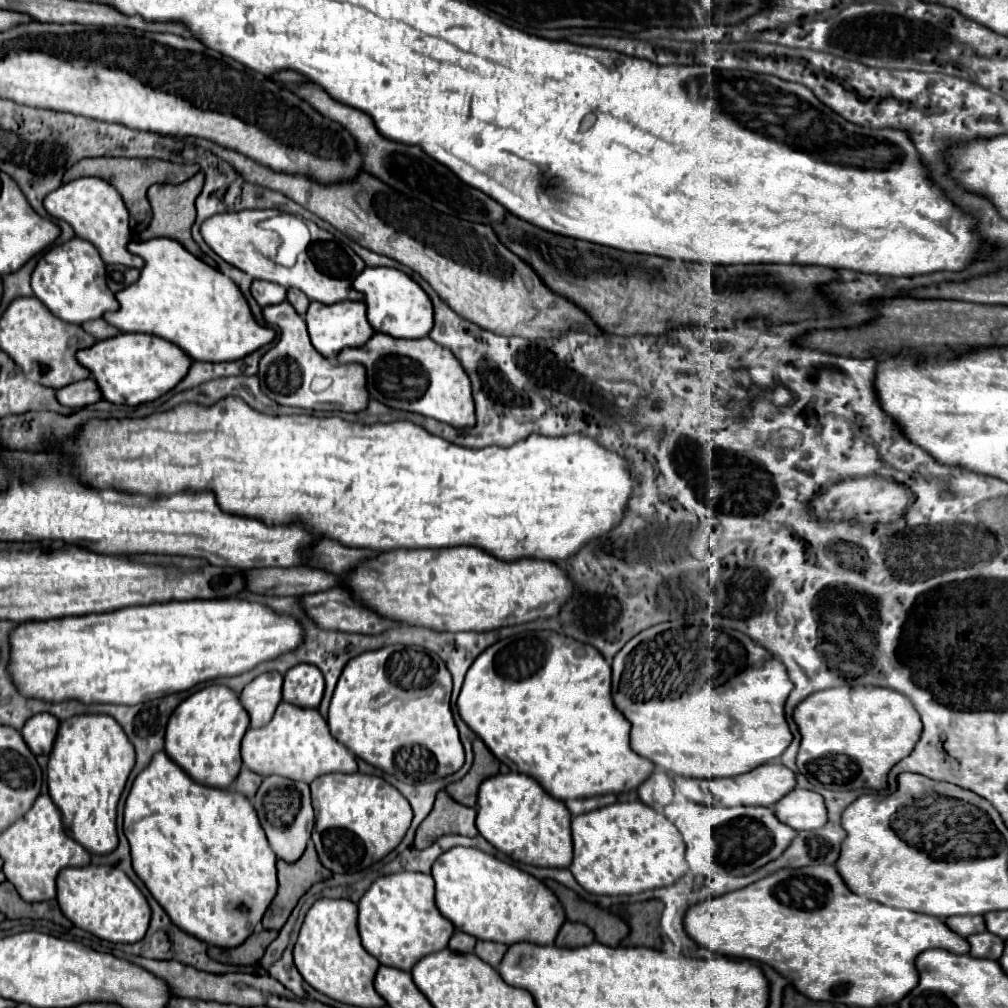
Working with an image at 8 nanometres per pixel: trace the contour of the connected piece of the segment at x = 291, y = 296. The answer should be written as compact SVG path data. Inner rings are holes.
M288 290L288 302L294 306L294 310L300 314L300 316L304 316L306 314L306 310L308 310L308 304L310 304L310 300L306 298L306 294L302 294L300 290Z

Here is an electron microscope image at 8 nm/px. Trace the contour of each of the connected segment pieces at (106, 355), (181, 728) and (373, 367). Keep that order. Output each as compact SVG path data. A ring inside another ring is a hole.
M118 334L100 340L92 348L76 352L76 360L90 370L104 400L128 406L138 406L164 396L180 382L182 374L186 374L186 366L190 366L190 358L186 358L178 346L170 346L170 342L150 338L148 334Z
M222 684L206 686L188 696L172 712L166 728L164 752L196 782L212 788L230 788L242 768L240 742L248 730L248 720L248 712L242 708L234 690Z
M376 332L366 342L366 346L344 348L336 356L336 360L338 364L348 364L348 362L364 364L368 372L366 376L368 376L370 396L390 408L430 416L454 428L468 428L474 426L476 422L470 378L466 376L454 354L448 348L434 344L430 338L398 340L388 334ZM406 360L408 366L402 364Z

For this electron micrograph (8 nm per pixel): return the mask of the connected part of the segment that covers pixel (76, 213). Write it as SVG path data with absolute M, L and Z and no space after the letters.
M78 178L74 182L62 184L58 190L50 192L44 198L44 208L50 216L66 220L78 238L84 238L92 242L104 264L122 264L128 268L142 268L142 258L130 254L126 250L128 244L133 238L133 233L129 226L129 213L114 186L108 182L102 182L102 178Z

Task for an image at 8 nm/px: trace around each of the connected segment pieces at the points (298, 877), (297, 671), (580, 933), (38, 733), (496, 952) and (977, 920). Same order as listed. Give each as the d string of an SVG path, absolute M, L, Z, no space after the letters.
M312 842L306 846L304 854L296 862L290 864L290 862L278 860L278 894L274 896L272 904L268 906L268 910L262 918L264 928L280 930L284 926L284 922L288 920L290 912L294 910L298 898L314 882L320 882L330 876L332 876L332 872L320 864Z
M298 664L286 672L282 700L302 708L318 708L322 694L324 694L324 676L316 666Z
M564 922L556 938L556 944L566 946L566 948L578 948L592 942L594 942L594 932L586 924L580 924L580 922Z
M36 714L22 728L22 736L34 754L50 754L58 732L58 720L52 714Z
M478 940L476 942L476 956L480 956L484 962L488 962L490 966L498 966L498 962L504 958L508 946L506 944L498 944L498 942L484 942L484 940Z
M950 916L950 918L944 920L944 924L946 924L952 932L962 934L964 938L970 936L970 934L976 934L976 932L986 930L982 916Z

